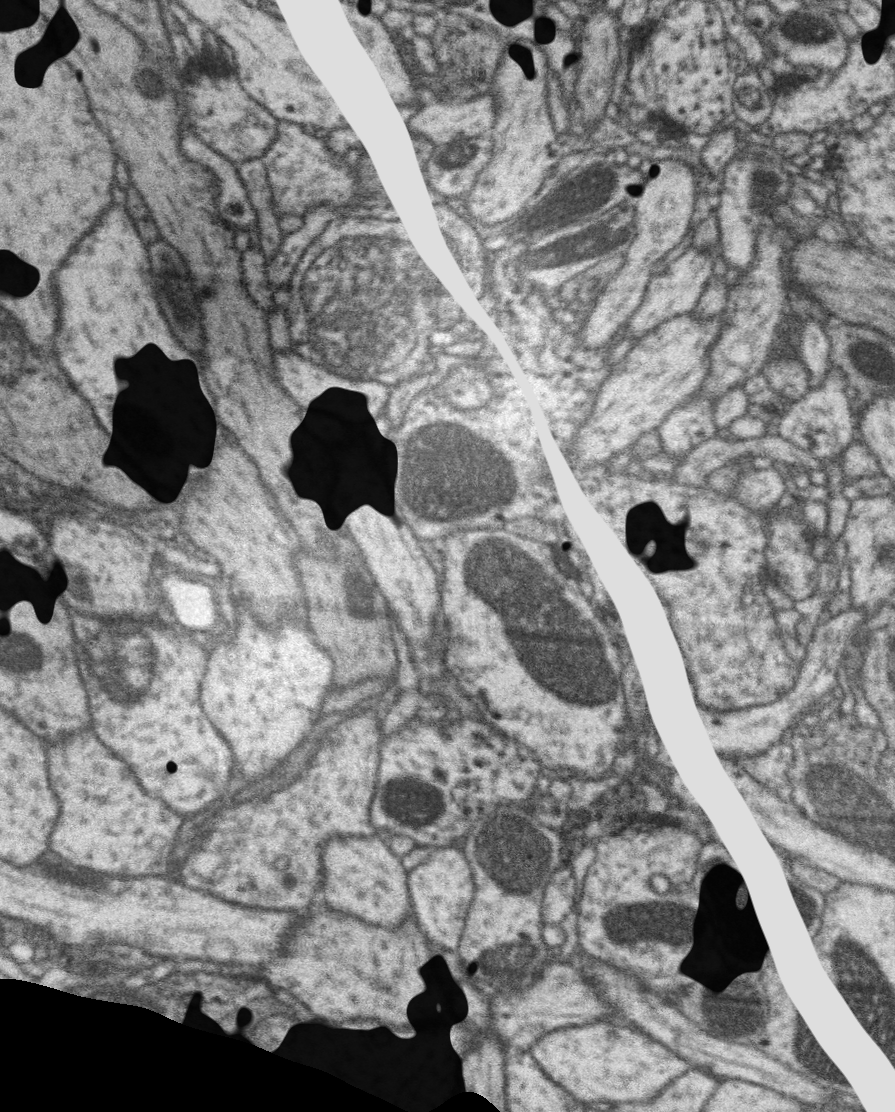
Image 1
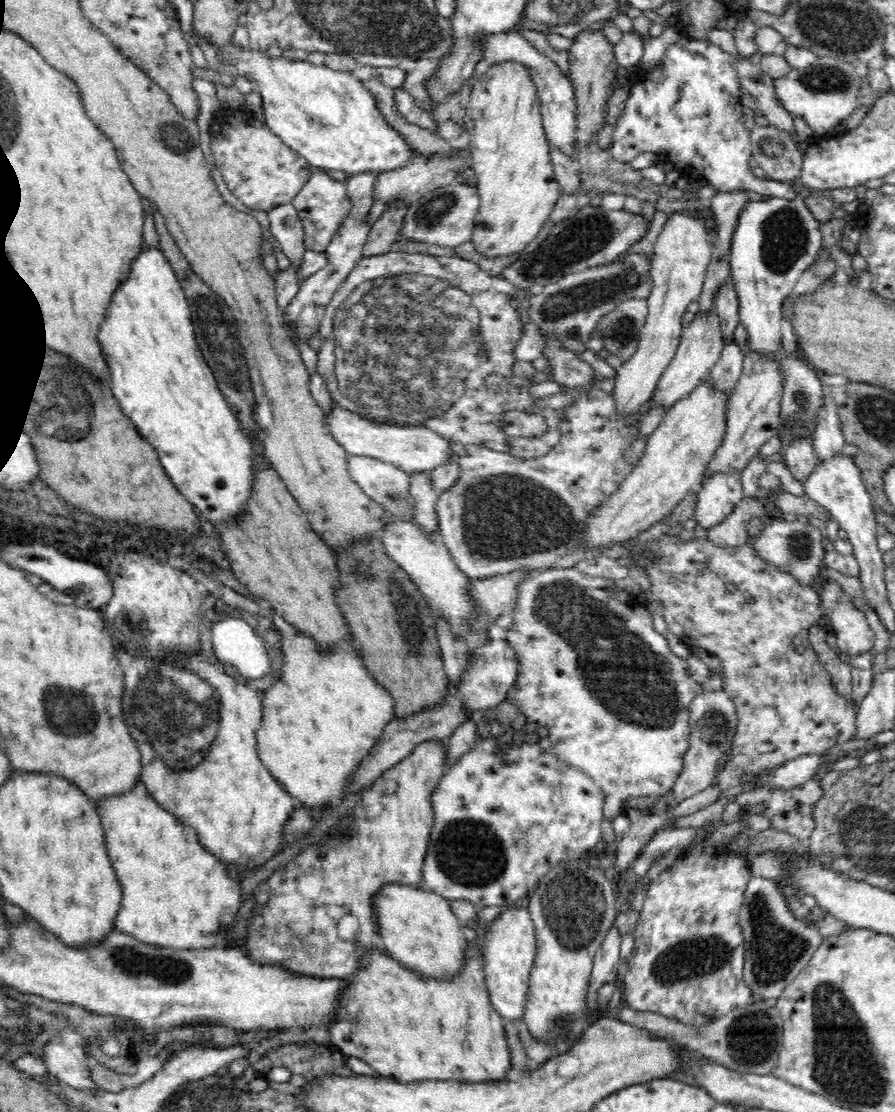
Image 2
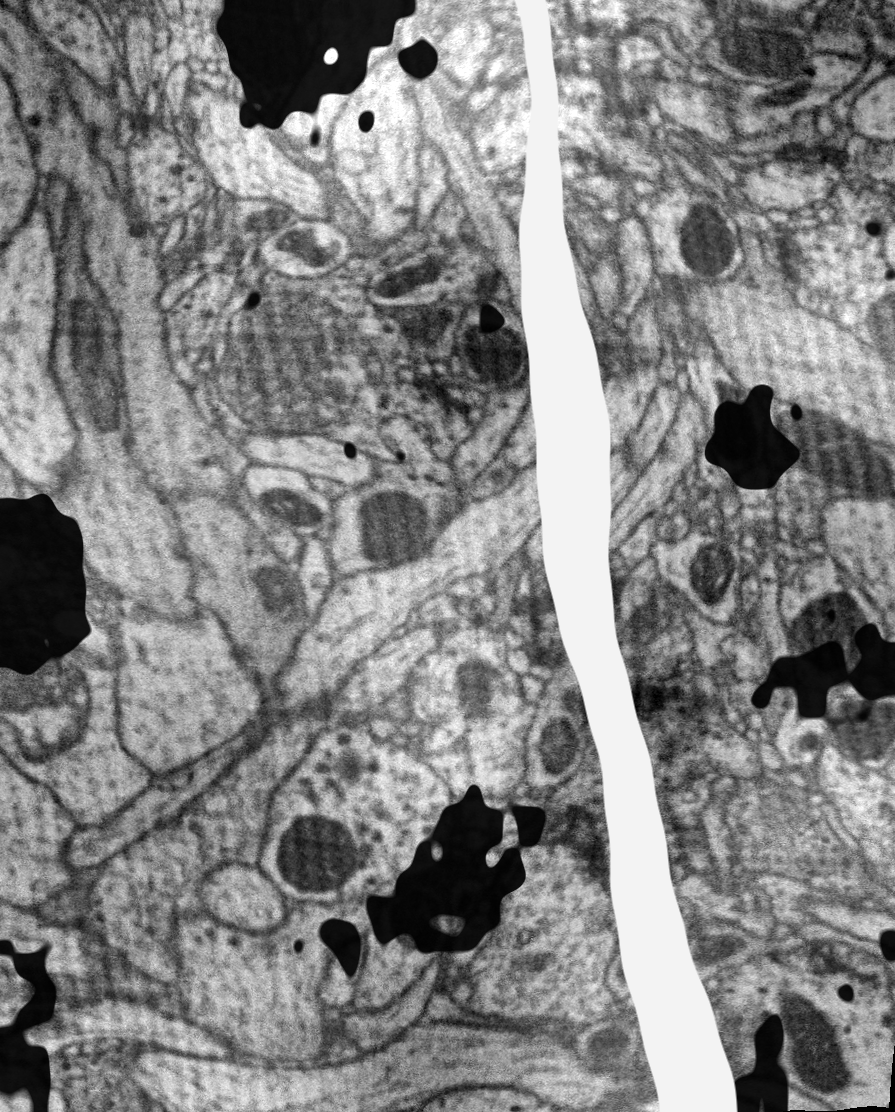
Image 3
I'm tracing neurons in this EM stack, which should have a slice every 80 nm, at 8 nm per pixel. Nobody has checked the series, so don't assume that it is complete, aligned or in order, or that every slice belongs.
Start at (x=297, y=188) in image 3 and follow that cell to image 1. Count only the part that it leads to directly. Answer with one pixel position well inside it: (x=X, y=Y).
(x=297, y=75)

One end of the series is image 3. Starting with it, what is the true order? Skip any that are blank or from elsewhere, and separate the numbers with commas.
3, 2, 1

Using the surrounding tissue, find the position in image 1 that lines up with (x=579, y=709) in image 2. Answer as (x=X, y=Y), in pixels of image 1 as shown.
(x=517, y=679)

